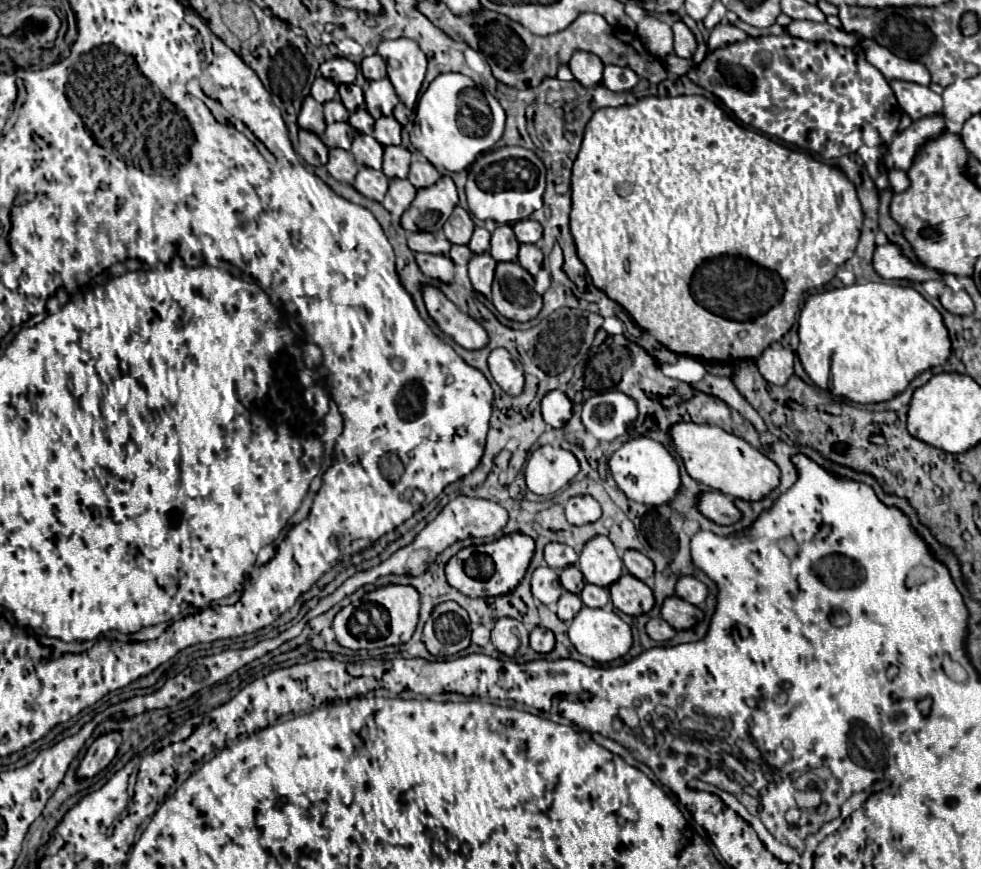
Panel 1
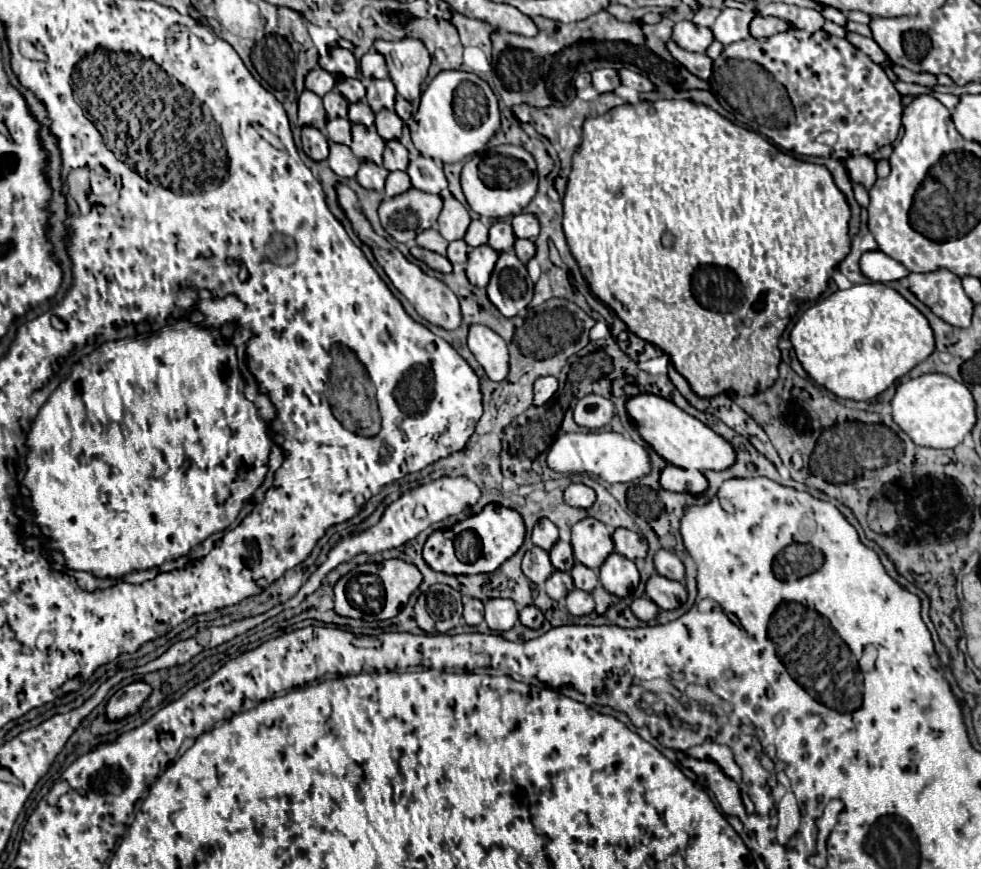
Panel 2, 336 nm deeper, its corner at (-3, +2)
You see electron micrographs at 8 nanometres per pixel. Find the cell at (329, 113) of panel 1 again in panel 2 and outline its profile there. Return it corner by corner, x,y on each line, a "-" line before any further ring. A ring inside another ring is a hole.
333,89
331,93
327,93
323,97
323,103
325,103
325,111
327,111
327,119
335,119
335,117
347,117
347,107
349,107
349,101
337,91

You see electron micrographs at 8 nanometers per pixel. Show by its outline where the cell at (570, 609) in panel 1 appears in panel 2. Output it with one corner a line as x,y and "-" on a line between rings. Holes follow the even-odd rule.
553,571
553,575
545,583
547,595
551,599
555,599
555,601
563,601
573,589
575,589
575,585
573,585
571,575
569,573
563,573
563,571

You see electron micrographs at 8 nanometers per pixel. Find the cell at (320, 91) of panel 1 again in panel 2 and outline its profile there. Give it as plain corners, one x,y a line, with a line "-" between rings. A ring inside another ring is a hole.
321,67
313,69
307,77
305,77
305,87
313,93
317,93
319,97
323,97
325,93
329,93
335,87
335,77
327,71
323,71

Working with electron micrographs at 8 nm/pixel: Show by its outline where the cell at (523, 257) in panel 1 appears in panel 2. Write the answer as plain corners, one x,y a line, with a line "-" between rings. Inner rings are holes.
517,239
517,241
515,241
515,255
517,255
523,263
527,263
529,259
533,259
533,257
535,257
535,245
533,245
533,241

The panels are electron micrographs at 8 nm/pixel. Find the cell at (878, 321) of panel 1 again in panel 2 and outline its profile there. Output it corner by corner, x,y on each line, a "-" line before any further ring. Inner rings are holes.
863,283
853,285
847,291
835,291
825,301
807,309
791,331
791,343
811,379
837,397
867,401
881,395
915,365
925,361
935,351
935,333
925,315
901,293
883,283

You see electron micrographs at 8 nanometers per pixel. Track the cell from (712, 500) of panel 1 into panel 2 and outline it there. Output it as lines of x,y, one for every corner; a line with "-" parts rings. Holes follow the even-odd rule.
667,465
667,469
663,469
659,483
667,491
691,493
695,497
703,495
707,491
707,487
709,487
709,481
707,481
707,477
703,473
691,471
691,469
679,469
675,465

